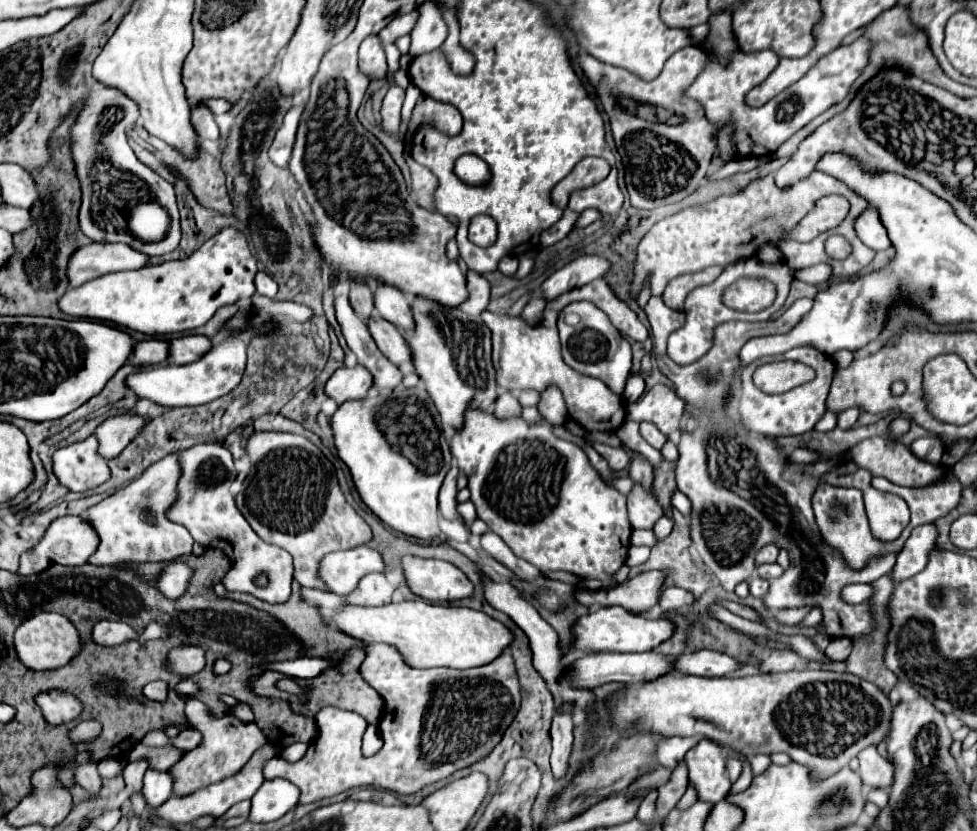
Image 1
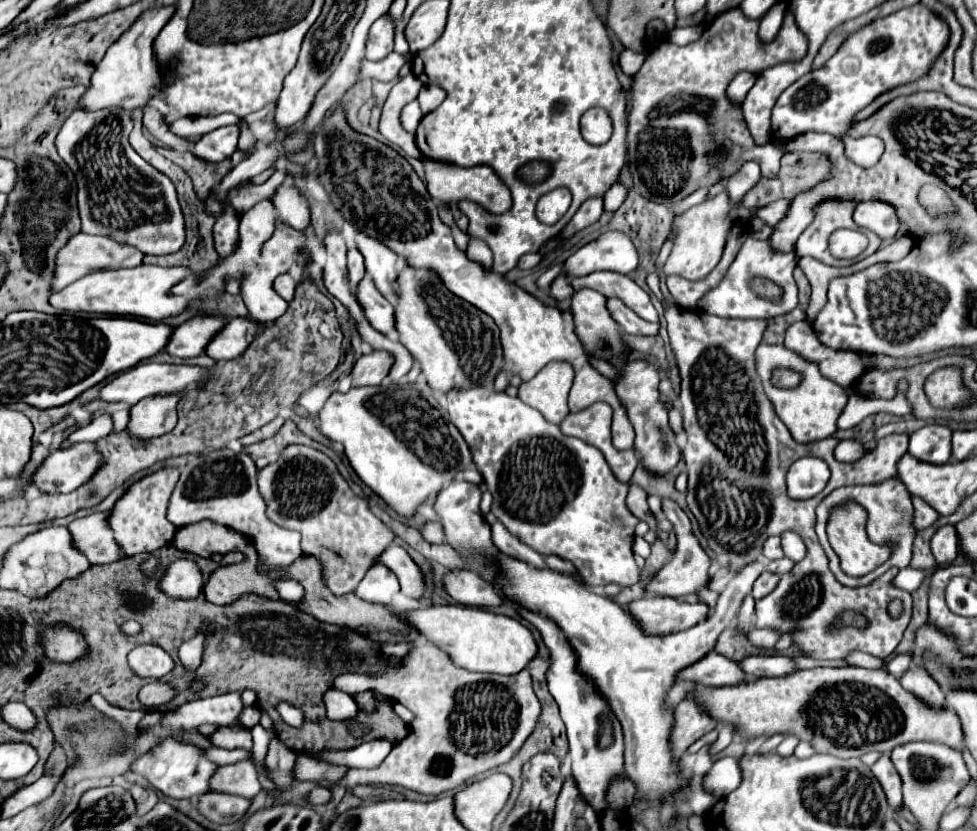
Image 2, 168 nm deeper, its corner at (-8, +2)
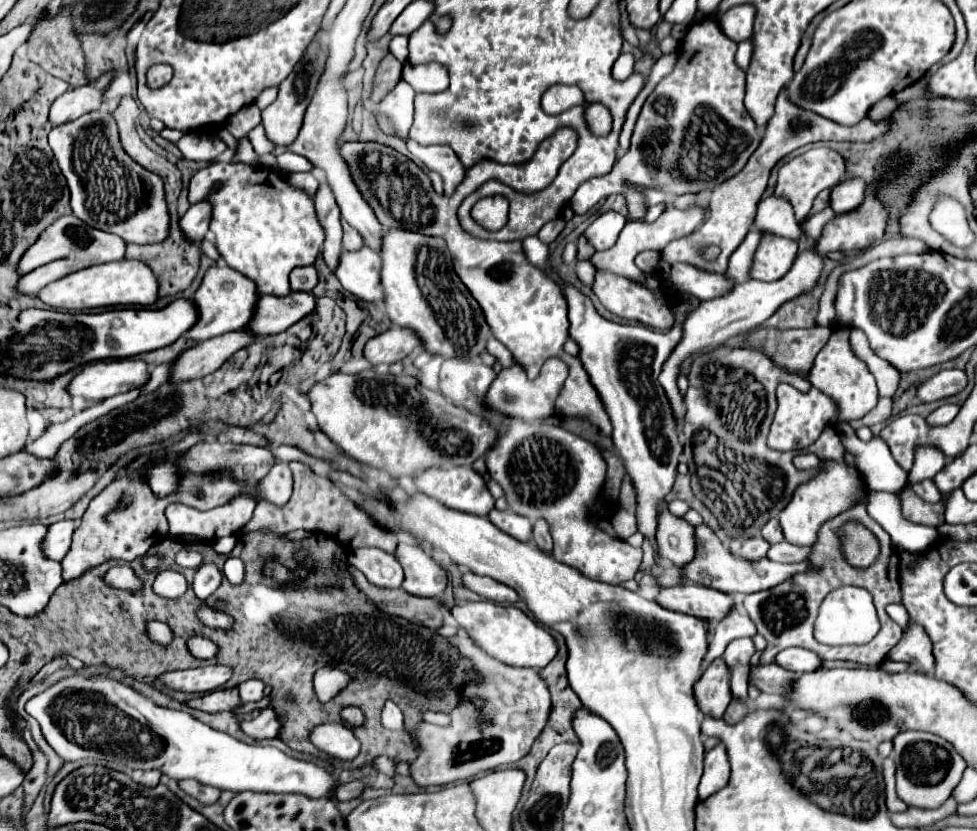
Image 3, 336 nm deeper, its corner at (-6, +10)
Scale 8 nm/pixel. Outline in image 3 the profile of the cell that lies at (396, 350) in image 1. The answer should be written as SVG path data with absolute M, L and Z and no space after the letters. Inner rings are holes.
M363 245L357 251L341 251L339 265L335 269L341 285L363 301L383 303L383 291L379 287L381 255L379 251Z

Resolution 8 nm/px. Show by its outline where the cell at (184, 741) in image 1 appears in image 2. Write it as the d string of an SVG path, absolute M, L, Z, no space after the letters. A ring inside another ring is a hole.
M219 727L209 739L215 747L223 749L251 749L251 733L239 727Z

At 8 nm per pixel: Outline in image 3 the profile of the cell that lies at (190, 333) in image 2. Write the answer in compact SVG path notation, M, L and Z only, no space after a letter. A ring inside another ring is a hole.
M221 263L209 267L203 277L201 287L195 293L195 305L199 307L199 323L191 327L187 337L193 341L205 341L229 331L237 331L239 327L245 327L255 313L257 301L259 301L259 291L253 279Z

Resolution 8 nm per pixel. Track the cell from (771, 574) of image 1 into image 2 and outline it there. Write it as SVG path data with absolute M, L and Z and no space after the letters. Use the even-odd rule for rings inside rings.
M783 557L783 559L771 561L771 563L767 565L767 569L769 569L771 573L779 573L779 575L783 575L783 573L787 573L787 571L791 571L791 569L793 569L793 561Z

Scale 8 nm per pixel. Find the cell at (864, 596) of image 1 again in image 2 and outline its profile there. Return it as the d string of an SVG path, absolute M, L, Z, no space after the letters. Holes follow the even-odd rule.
M905 567L905 569L901 569L901 571L897 573L897 577L895 577L891 583L893 583L893 587L911 593L911 591L915 591L915 589L921 585L923 577L925 577L925 571Z

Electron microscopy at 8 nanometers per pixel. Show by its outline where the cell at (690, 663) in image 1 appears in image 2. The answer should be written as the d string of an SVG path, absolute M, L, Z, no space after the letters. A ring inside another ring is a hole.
M753 655L739 661L739 667L749 677L773 677L773 675L787 675L795 669L795 663L785 655Z

